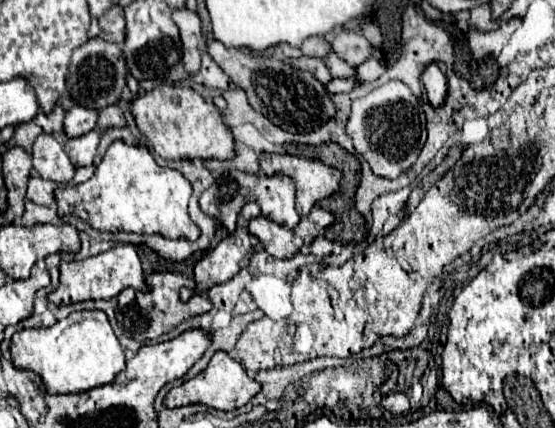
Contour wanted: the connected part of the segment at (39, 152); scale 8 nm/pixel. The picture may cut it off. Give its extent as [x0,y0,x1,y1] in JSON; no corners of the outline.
[32,135,74,183]

